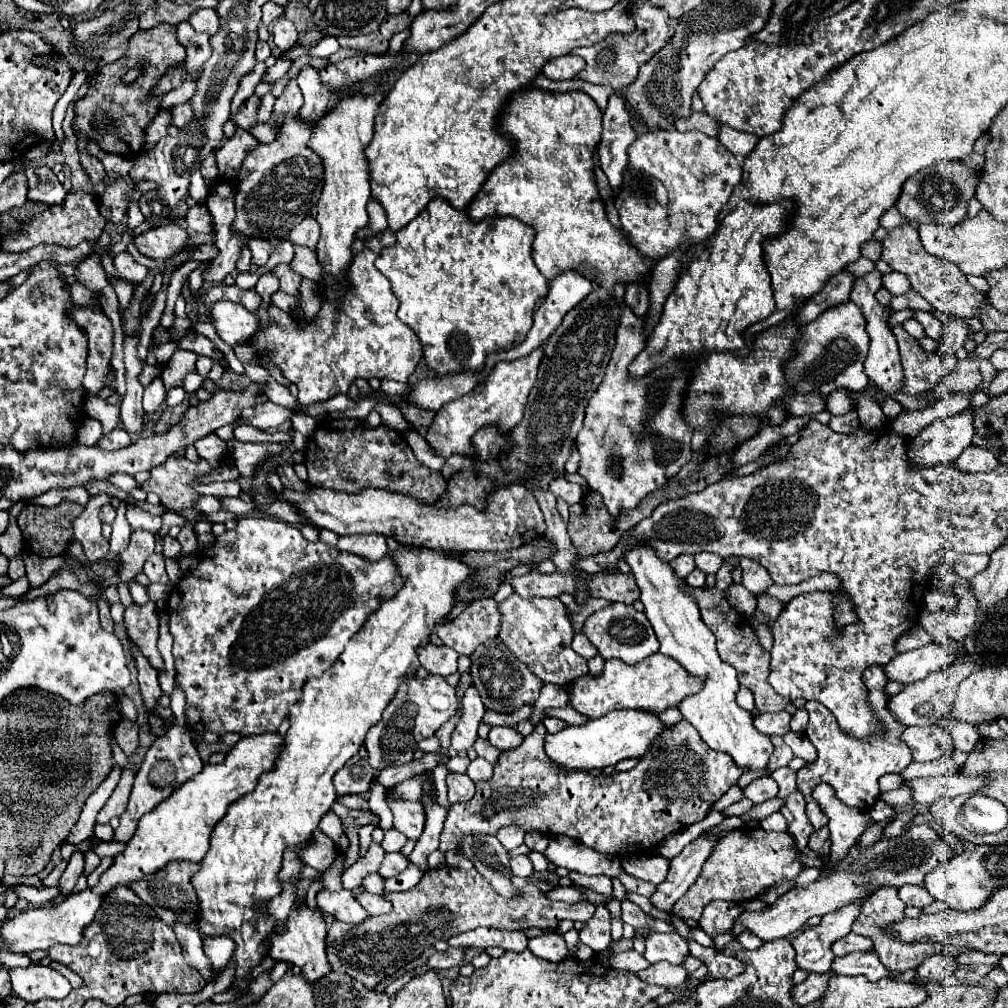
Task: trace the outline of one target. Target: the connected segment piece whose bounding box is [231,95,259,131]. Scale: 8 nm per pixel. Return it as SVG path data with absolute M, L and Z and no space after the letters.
M251 95L251 97L243 103L241 111L231 117L231 121L233 121L235 125L239 125L239 127L243 127L243 129L249 131L251 127L257 125L257 113L259 113L259 97L257 97L257 95Z

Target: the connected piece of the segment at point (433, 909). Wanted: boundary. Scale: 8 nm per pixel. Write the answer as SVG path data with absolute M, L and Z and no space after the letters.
M445 865L437 867L437 869L429 869L413 889L389 893L389 895L385 895L385 899L389 899L393 903L391 913L379 915L379 917L369 917L361 925L355 925L355 927L335 921L329 925L329 931L327 931L327 959L333 967L333 971L351 975L353 979L361 981L367 989L375 989L375 985L381 979L391 977L397 969L405 967L411 959L419 957L427 949L427 945L435 945L435 941L439 941L439 939L447 941L453 935L461 935L461 933L477 929L477 927L493 927L493 929L537 927L541 931L547 931L547 929L557 929L559 921L563 921L563 919L585 923L593 917L595 912L595 906L589 902L581 901L581 903L569 904L551 901L543 893L539 893L535 887L525 887L521 899L503 899L503 897L495 895L491 885L479 875L479 871L475 871L475 869L465 871L465 869L445 867Z

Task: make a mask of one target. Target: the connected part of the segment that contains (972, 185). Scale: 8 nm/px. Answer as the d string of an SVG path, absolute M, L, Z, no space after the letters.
M947 161L935 167L923 169L907 179L903 191L897 199L897 209L901 215L917 221L917 223L943 223L943 225L957 225L963 221L967 213L969 201L975 197L975 189L979 183L979 173L967 167L961 161Z

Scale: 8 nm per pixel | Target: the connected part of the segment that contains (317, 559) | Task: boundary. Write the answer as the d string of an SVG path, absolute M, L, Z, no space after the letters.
M263 517L239 519L237 527L233 531L225 531L223 535L219 535L215 539L215 543L209 549L199 553L199 565L191 573L187 573L173 587L173 591L169 595L169 603L167 603L167 611L171 611L169 629L171 629L171 635L173 635L175 669L177 669L177 675L179 675L179 683L181 683L185 695L187 695L187 713L185 713L185 717L187 717L189 729L195 731L195 733L213 731L213 733L219 733L219 735L225 735L229 731L237 731L241 735L275 733L277 727L281 725L281 721L289 715L289 709L301 699L301 689L303 689L305 681L325 673L331 667L331 663L341 655L341 651L345 649L349 639L361 629L367 615L371 611L375 611L375 607L379 605L379 599L391 597L401 585L403 585L403 579L399 577L397 567L393 567L391 555L385 555L383 559L379 559L375 563L369 563L363 557L357 557L357 555L347 553L347 551L339 551L337 547L329 547L321 541L309 543L297 527L293 527L285 521L263 519Z

